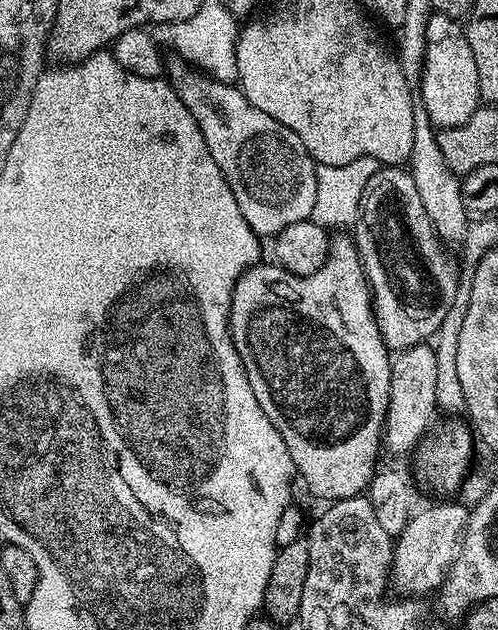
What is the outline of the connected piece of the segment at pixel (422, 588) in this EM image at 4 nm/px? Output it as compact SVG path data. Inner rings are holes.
M442 500L439 506L430 506L427 510L411 513L408 524L396 535L394 543L394 559L390 565L390 581L389 585L395 590L398 596L426 596L431 592L437 591L441 587L442 582L446 579L446 574L450 570L450 566L454 562L454 558L458 554L458 547L462 540L462 530L466 527L466 519L468 517L467 507L462 507L458 502L450 502L454 500Z

